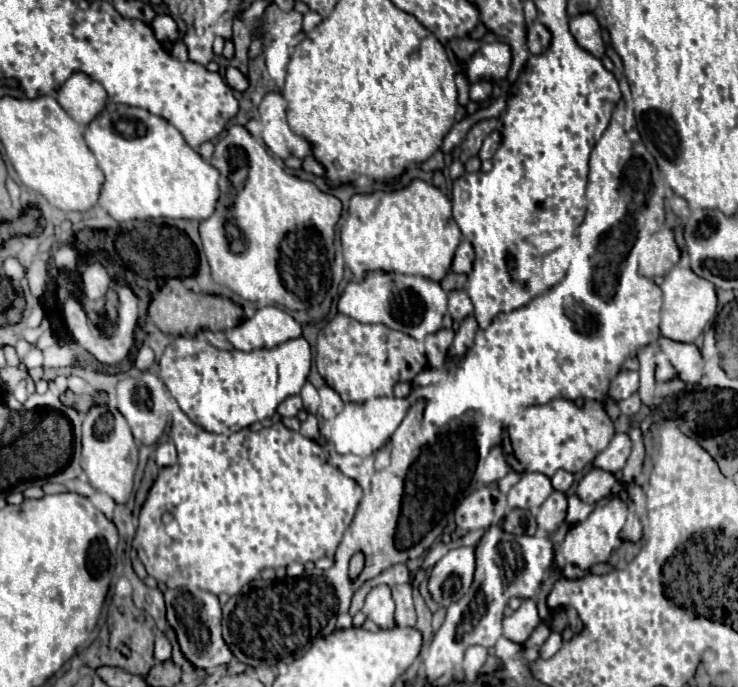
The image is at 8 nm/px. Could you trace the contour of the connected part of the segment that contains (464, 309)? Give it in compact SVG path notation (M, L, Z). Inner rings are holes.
M452 290L448 292L448 314L454 320L464 320L472 314L472 302L466 294L466 290Z

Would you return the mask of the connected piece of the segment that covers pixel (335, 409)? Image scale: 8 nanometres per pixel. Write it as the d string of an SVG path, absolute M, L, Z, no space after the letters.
M330 386L320 388L320 400L322 400L322 404L320 404L318 414L324 418L324 422L330 424L330 422L342 412L342 408L344 408L344 400L342 400L340 394L338 394L336 390L332 390Z

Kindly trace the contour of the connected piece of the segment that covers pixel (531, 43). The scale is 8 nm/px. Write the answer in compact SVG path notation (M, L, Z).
M534 22L528 28L528 50L532 54L542 54L548 50L548 46L552 44L552 34L548 32L548 28L544 28L544 24Z

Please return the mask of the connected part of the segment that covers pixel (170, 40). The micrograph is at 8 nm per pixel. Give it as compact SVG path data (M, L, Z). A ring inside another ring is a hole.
M158 16L154 22L152 22L152 30L156 34L156 38L164 44L164 48L172 50L174 42L180 38L178 34L178 28L176 28L176 22L170 18L170 16Z

